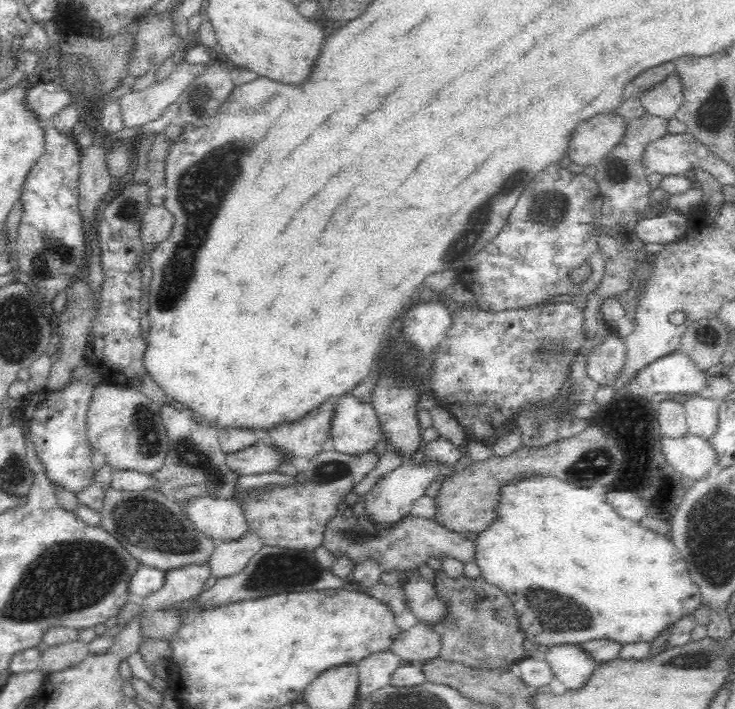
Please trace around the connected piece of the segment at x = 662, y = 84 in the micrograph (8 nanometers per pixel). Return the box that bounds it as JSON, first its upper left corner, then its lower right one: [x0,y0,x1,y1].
[639,71,686,118]

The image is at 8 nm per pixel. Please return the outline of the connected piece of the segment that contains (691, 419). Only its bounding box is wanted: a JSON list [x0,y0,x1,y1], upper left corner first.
[682,395,719,441]

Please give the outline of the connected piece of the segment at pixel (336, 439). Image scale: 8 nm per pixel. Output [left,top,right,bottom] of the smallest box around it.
[331,394,382,456]

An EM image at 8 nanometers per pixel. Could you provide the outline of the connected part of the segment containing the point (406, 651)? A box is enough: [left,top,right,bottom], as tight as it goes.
[392,622,441,664]

